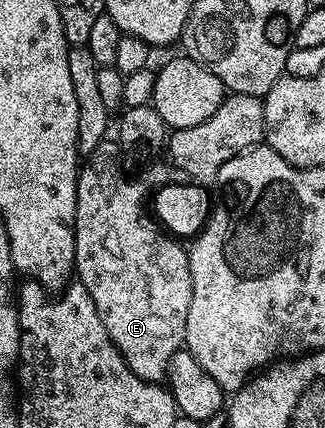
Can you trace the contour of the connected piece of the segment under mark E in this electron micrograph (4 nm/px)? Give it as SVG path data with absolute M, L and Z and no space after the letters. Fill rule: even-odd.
M98 150L88 157L89 160L80 165L77 174L77 209L75 210L75 276L76 279L91 294L91 302L95 302L95 310L99 310L99 318L103 318L103 326L107 326L107 334L111 342L119 350L121 357L131 366L131 370L141 380L152 380L161 382L168 377L169 363L175 353L182 351L185 342L185 331L187 330L187 310L191 310L191 294L193 283L191 282L191 266L189 265L189 254L180 239L174 238L168 231L159 227L158 221L148 212L145 213L145 184L141 180L132 180L129 176L121 173L117 160L106 150Z

